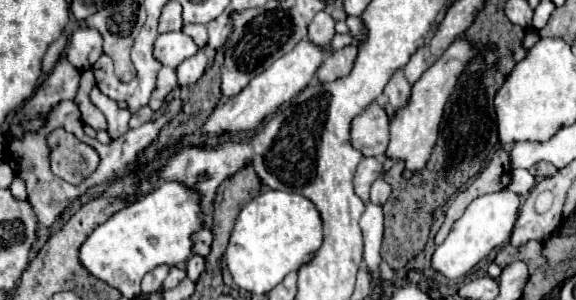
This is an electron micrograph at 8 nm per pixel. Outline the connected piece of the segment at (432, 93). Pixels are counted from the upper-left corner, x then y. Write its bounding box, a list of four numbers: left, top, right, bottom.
[386,38,474,180]

